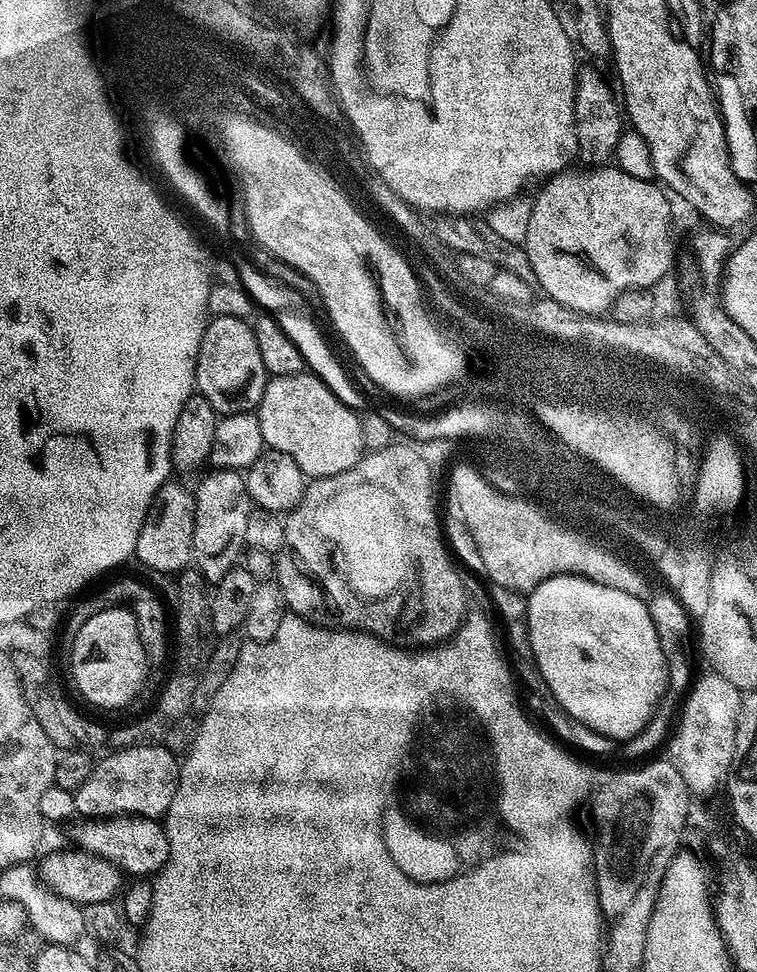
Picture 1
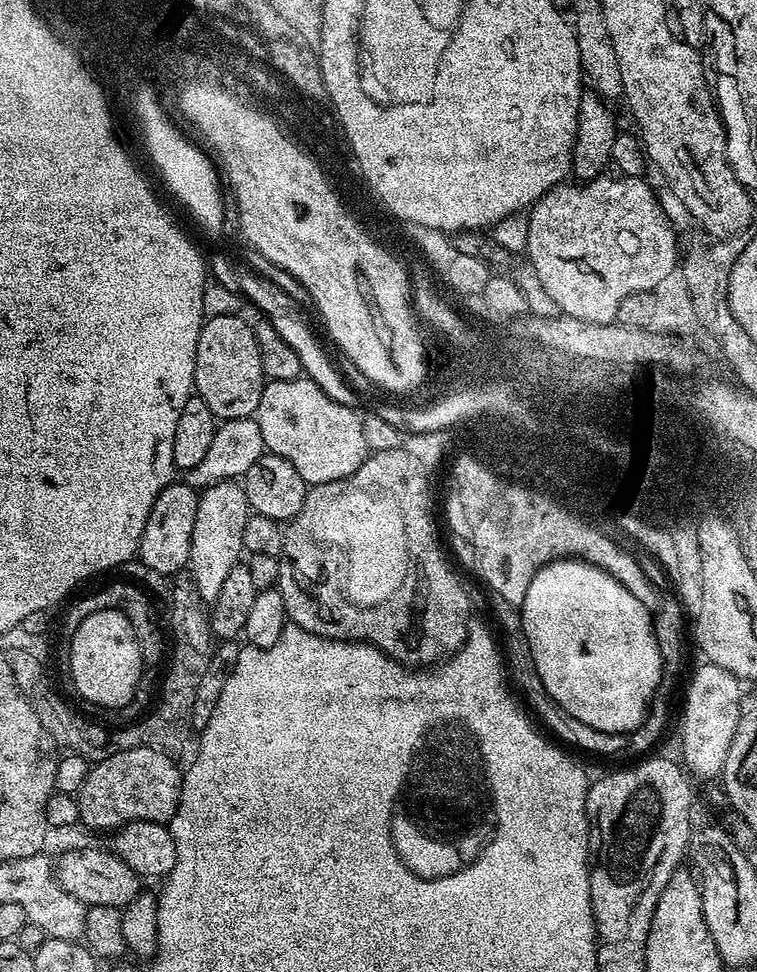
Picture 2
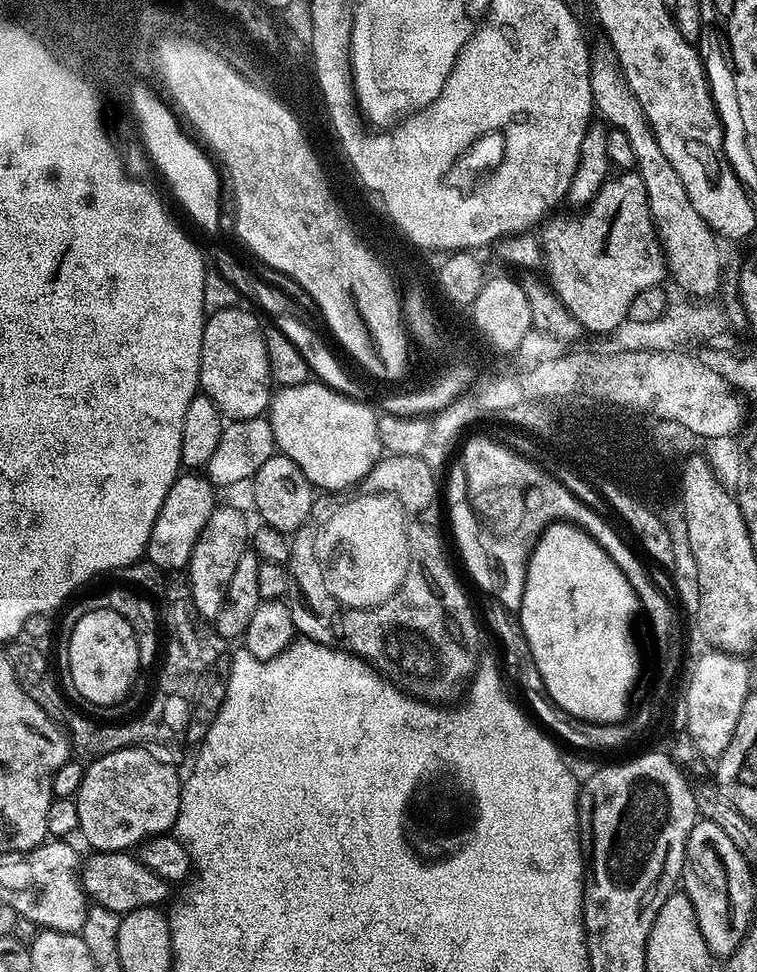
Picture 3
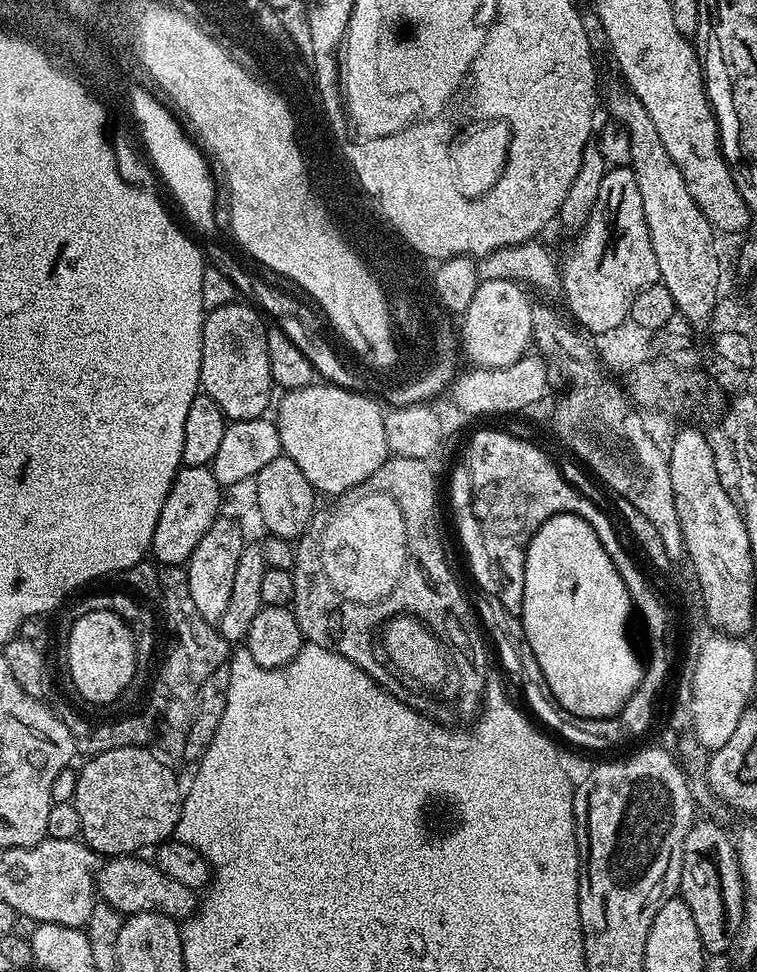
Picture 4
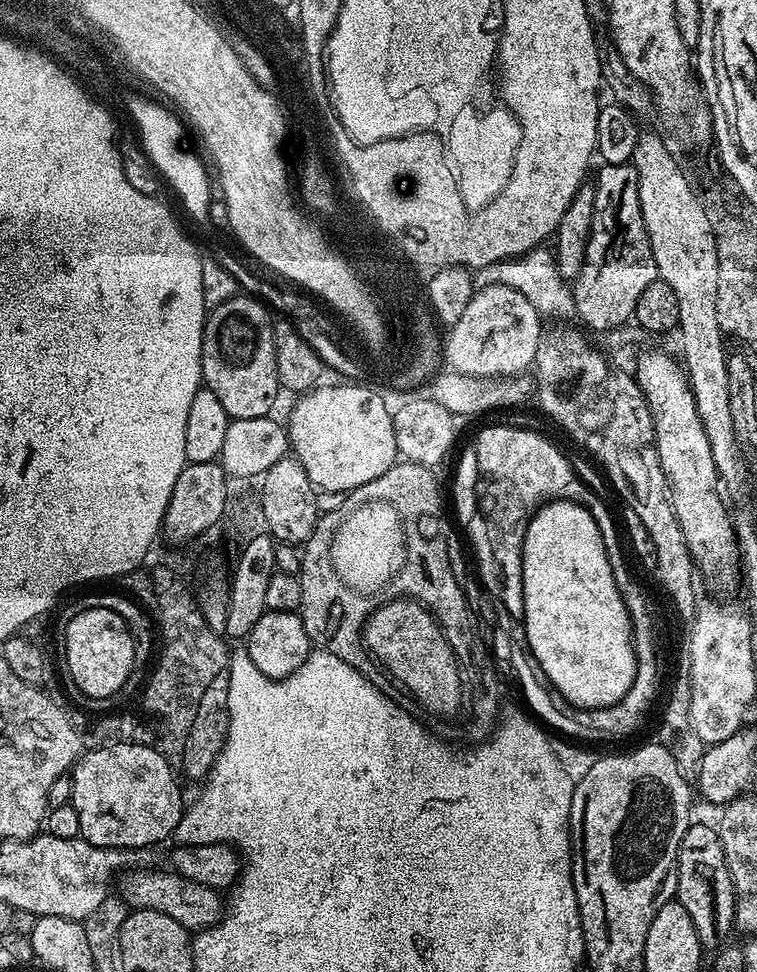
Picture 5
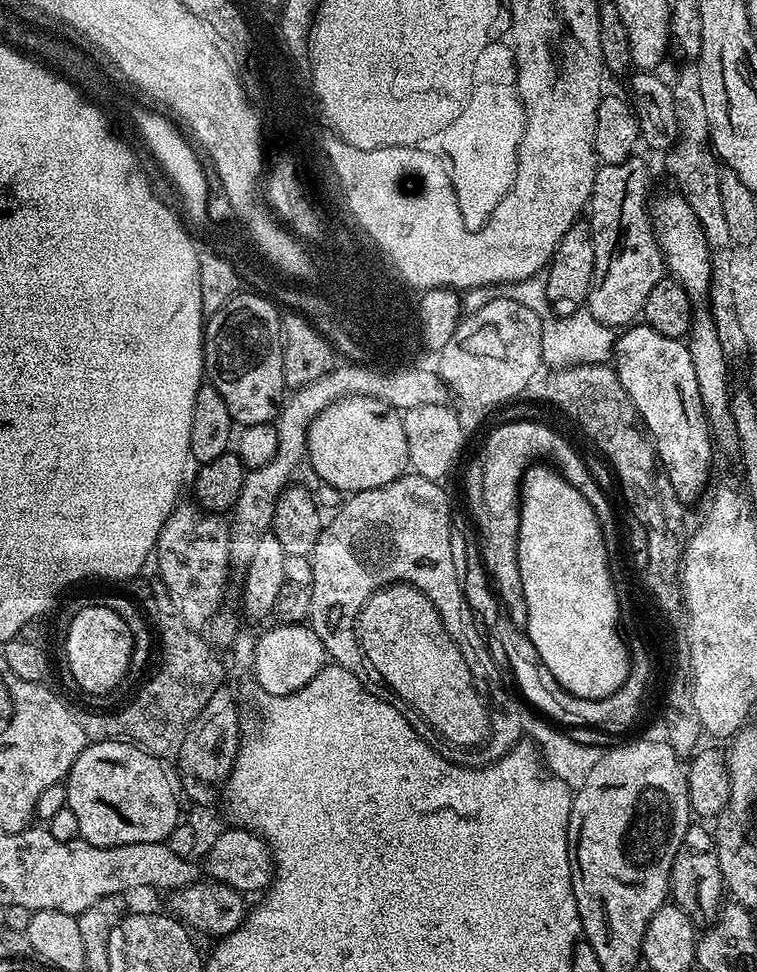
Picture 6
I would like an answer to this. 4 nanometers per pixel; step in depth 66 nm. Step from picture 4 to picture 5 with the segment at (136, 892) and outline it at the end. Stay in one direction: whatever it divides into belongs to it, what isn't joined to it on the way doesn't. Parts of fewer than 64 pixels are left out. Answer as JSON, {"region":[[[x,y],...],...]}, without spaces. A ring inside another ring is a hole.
{"region":[[[136,870],[125,871],[118,880],[118,895],[127,902],[129,909],[158,910],[158,914],[166,914],[166,918],[174,918],[174,922],[178,922],[189,930],[214,926],[226,911],[225,897],[215,888],[202,886],[198,882],[190,882],[190,878],[182,878],[177,872],[171,870],[165,870],[165,872],[132,871]]]}

